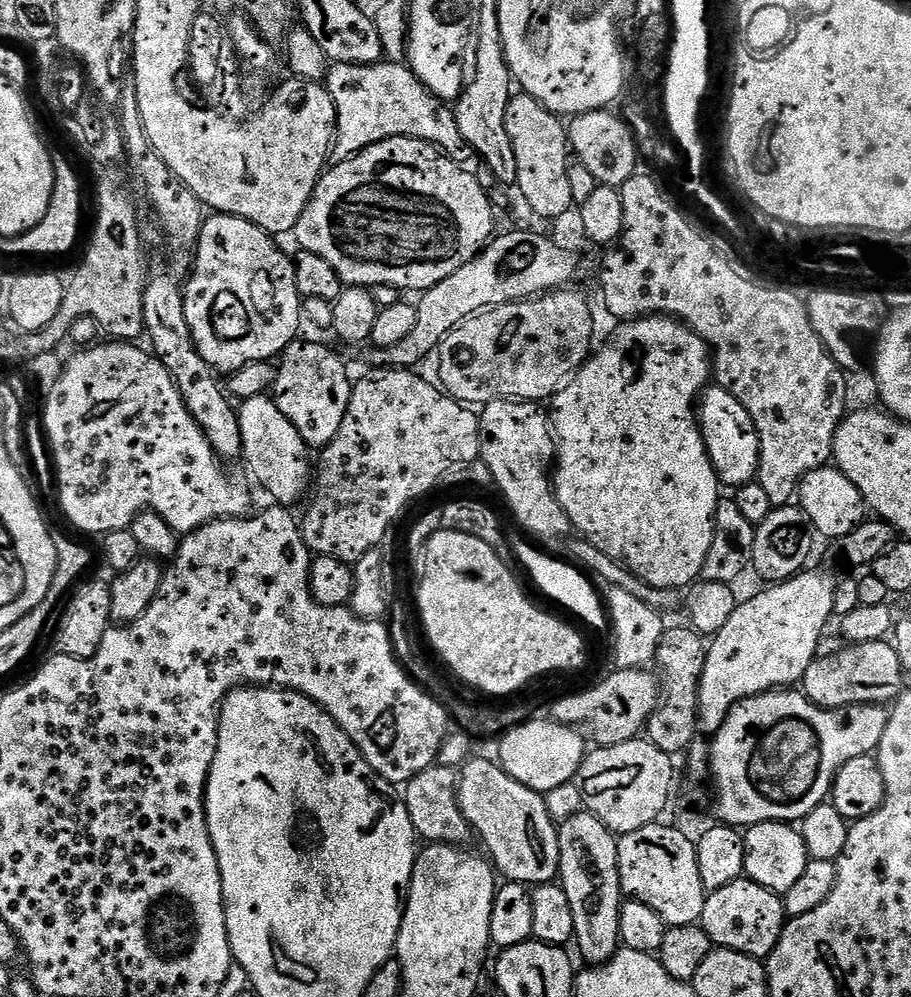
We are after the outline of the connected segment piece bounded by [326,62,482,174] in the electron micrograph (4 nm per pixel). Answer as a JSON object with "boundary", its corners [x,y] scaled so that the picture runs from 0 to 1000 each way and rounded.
{"boundary":[[[418,62],[415,64],[364,64],[360,69],[358,87],[369,107],[369,139],[362,153],[364,164],[380,162],[385,156],[392,156],[397,150],[411,146],[420,140],[434,136],[445,136],[456,140],[467,140],[483,149],[514,172],[523,175],[528,172],[529,161],[521,155],[507,138],[507,130],[503,130],[501,113],[488,101],[483,100],[452,72],[443,62]]]}

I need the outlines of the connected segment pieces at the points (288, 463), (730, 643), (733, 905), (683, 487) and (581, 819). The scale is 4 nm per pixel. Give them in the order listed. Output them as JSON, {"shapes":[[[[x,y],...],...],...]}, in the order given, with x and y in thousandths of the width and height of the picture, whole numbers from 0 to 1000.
{"shapes":[[[[294,395],[267,402],[262,406],[261,416],[268,448],[266,461],[267,464],[272,464],[278,479],[303,501],[300,503],[304,507],[322,508],[329,501],[333,503],[345,477],[345,461],[344,458],[338,458],[339,447],[332,435],[323,431],[318,419],[305,411],[303,402]]],[[[884,572],[866,582],[849,585],[840,594],[825,598],[821,603],[809,605],[801,624],[793,628],[787,638],[780,639],[777,646],[777,659],[768,685],[768,725],[767,729],[786,735],[793,728],[799,713],[812,702],[821,698],[834,698],[839,694],[861,692],[879,685],[892,662],[897,661],[900,650],[900,637],[905,634],[909,622],[914,621],[915,596],[919,579],[909,574]]],[[[813,881],[776,896],[766,927],[786,951],[800,951],[820,959],[841,961],[850,953],[863,926],[861,904],[853,896]]],[[[727,316],[704,317],[701,321],[692,321],[679,326],[681,330],[672,337],[672,342],[660,351],[659,354],[651,356],[649,359],[642,361],[639,368],[616,388],[615,392],[609,397],[605,398],[604,406],[604,424],[606,427],[606,435],[610,442],[610,460],[608,462],[608,488],[610,491],[610,498],[617,508],[617,512],[626,520],[629,531],[640,541],[647,542],[652,548],[656,548],[656,552],[661,552],[661,556],[665,556],[670,560],[674,560],[678,565],[684,566],[700,580],[705,580],[714,588],[719,590],[741,590],[743,592],[754,591],[756,588],[765,585],[769,581],[768,573],[775,564],[775,556],[779,556],[779,544],[784,540],[784,516],[786,515],[786,506],[793,499],[793,486],[790,480],[786,478],[786,473],[782,469],[782,464],[777,458],[777,452],[773,446],[773,440],[768,434],[768,423],[764,420],[764,413],[766,410],[766,402],[769,393],[778,388],[779,382],[783,380],[784,374],[782,372],[782,359],[777,351],[777,345],[764,333],[760,332],[754,325],[748,325],[745,321]]],[[[638,812],[626,820],[614,823],[615,878],[613,886],[621,893],[626,913],[630,913],[630,951],[637,954],[642,968],[658,969],[672,962],[682,950],[681,945],[681,874],[678,873],[678,843],[651,814]]]]}

